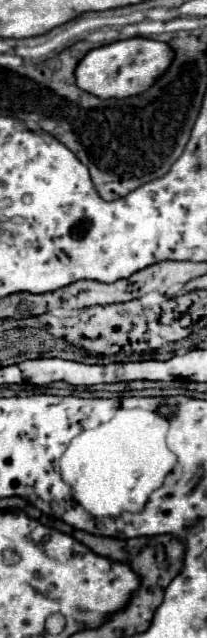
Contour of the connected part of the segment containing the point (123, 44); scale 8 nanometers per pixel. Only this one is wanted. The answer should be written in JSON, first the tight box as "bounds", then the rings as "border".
{"bounds":[77,39,173,99],"border":[[[127,39],[89,51],[77,67],[77,85],[101,99],[131,97],[145,91],[159,75],[163,75],[173,59],[171,47],[155,39]]]}

